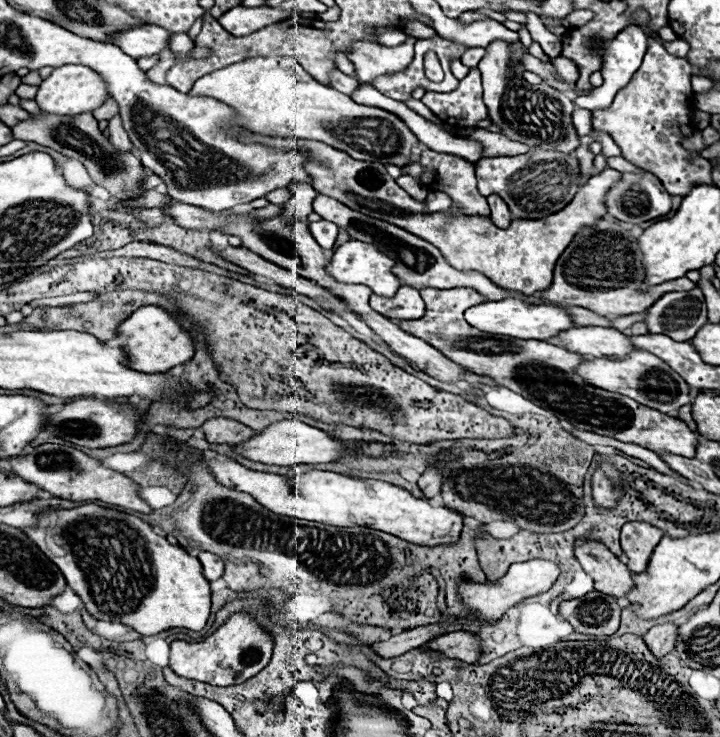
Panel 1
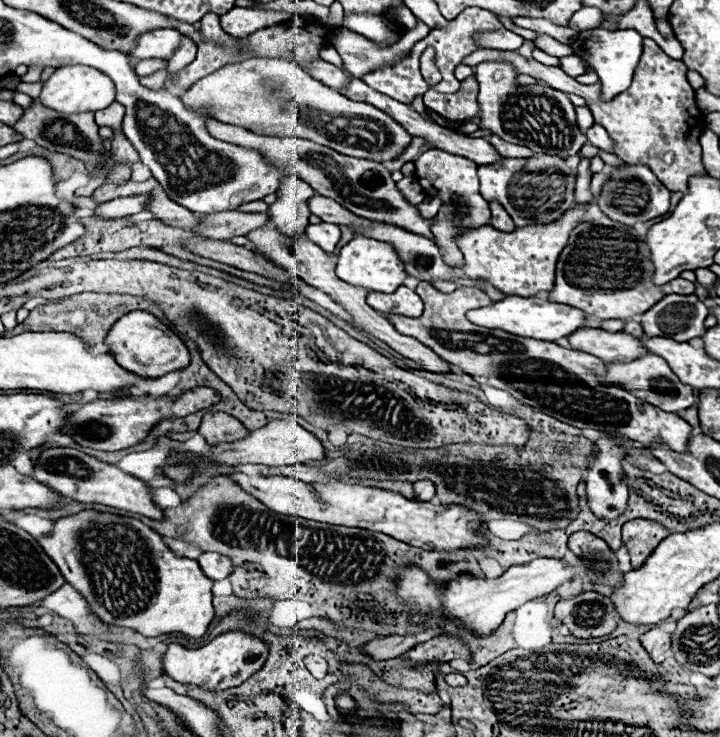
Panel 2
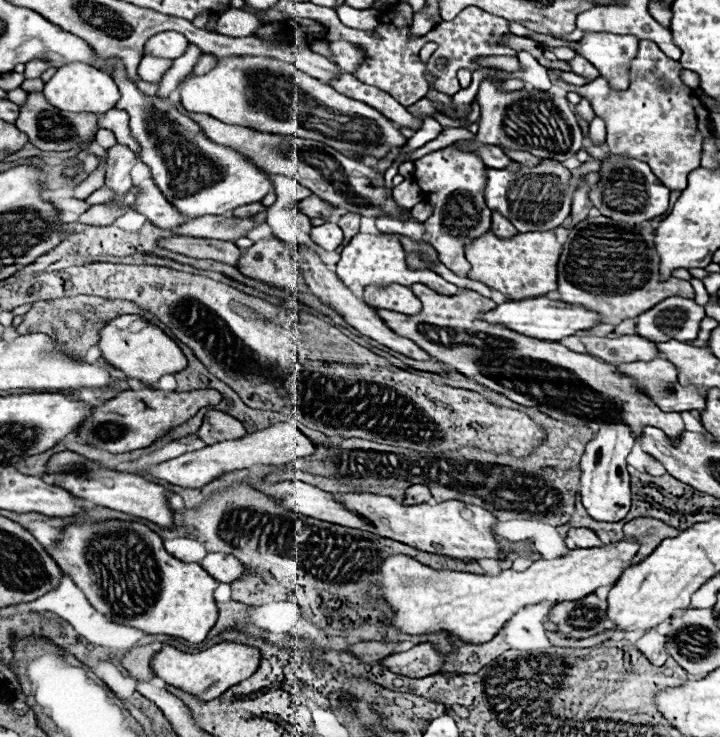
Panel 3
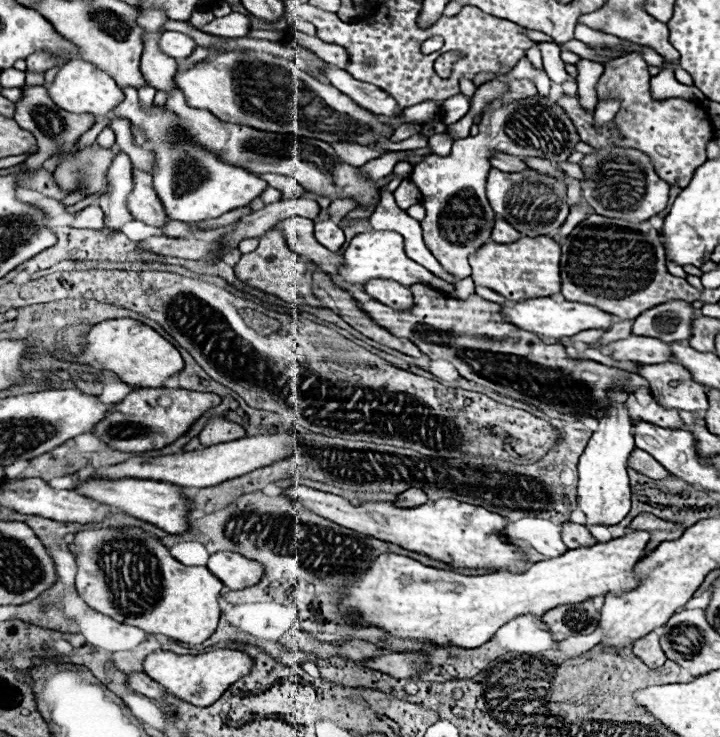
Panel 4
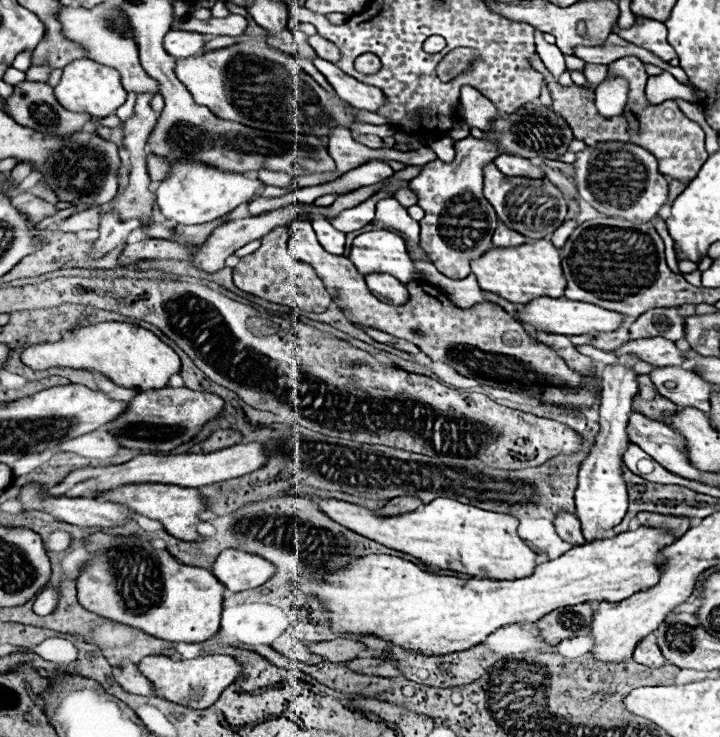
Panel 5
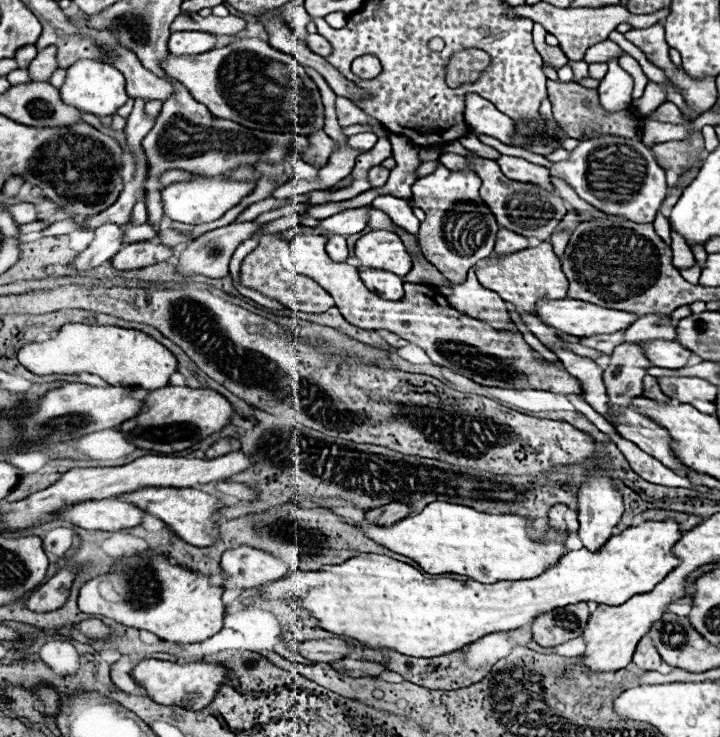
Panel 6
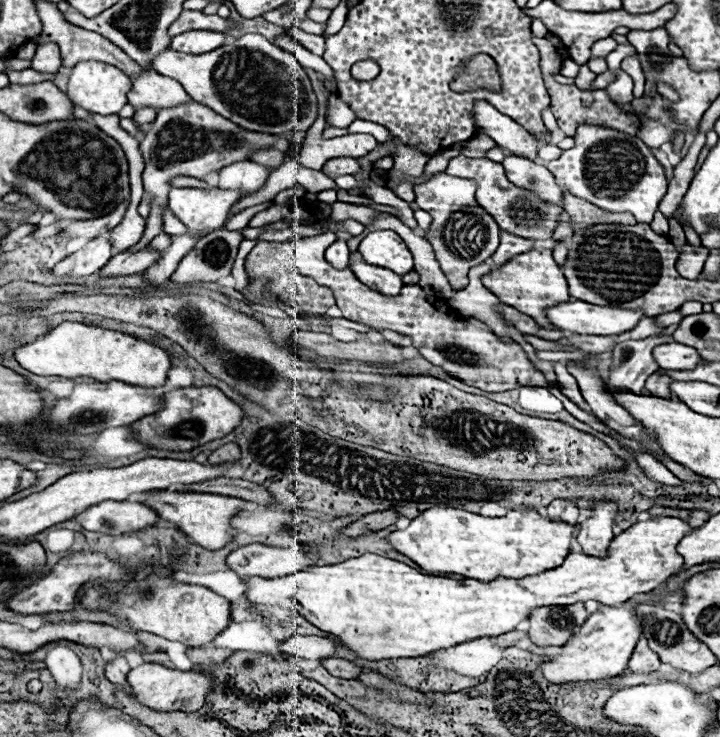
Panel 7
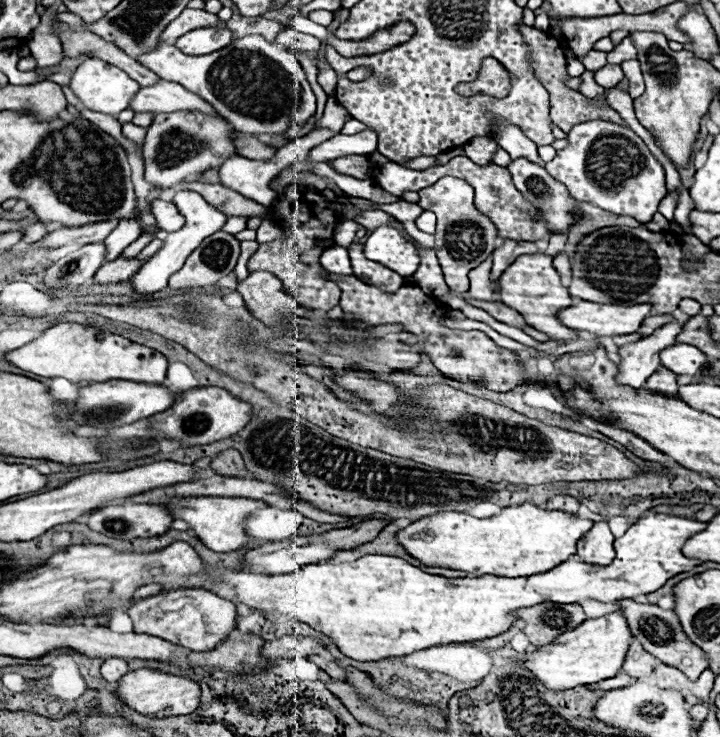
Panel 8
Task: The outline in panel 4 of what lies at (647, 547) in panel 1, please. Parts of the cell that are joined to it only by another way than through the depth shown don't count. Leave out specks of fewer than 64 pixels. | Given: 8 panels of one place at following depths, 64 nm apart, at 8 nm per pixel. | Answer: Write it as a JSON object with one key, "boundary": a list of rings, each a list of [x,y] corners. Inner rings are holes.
{"boundary":[[[640,514],[640,516],[636,516],[626,530],[628,532],[634,532],[634,530],[646,530],[646,532],[650,532],[650,542],[648,542],[648,548],[646,548],[648,554],[660,542],[664,542],[664,540],[676,540],[676,536],[680,536],[680,532],[684,532],[684,528],[680,524],[656,518],[652,514]]]}

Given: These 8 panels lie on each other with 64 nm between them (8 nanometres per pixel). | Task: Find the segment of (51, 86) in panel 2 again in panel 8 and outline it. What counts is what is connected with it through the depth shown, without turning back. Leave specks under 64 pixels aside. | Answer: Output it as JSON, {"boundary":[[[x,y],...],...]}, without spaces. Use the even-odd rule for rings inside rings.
{"boundary":[[[96,58],[84,60],[74,70],[72,80],[70,80],[70,90],[84,104],[84,108],[90,108],[90,110],[102,112],[102,114],[110,114],[110,116],[116,116],[124,108],[130,106],[130,100],[136,94],[136,88],[140,88],[140,84],[134,82],[126,72],[122,72],[120,68],[116,68],[112,64],[106,64],[102,60],[96,60]]]}

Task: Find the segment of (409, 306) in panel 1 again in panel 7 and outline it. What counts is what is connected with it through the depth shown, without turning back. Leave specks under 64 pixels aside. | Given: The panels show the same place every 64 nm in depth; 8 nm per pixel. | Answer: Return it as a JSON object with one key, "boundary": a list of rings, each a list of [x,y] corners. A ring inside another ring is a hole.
{"boundary":[[[358,252],[352,254],[350,268],[356,272],[356,276],[362,284],[366,284],[368,288],[378,290],[384,296],[394,298],[394,296],[400,294],[400,290],[404,286],[402,276],[396,276],[394,272],[388,272],[388,268],[376,268],[376,266],[364,264],[364,260],[360,260]]]}

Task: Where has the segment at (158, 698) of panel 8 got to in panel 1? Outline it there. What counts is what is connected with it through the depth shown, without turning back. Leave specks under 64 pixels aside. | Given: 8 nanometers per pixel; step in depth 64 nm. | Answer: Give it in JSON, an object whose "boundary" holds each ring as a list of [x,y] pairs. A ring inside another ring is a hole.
{"boundary":[[[238,610],[230,614],[228,620],[202,642],[174,640],[170,648],[170,668],[178,676],[200,680],[212,686],[234,686],[256,676],[256,672],[260,672],[268,664],[272,648],[274,636],[258,624],[256,614]]]}

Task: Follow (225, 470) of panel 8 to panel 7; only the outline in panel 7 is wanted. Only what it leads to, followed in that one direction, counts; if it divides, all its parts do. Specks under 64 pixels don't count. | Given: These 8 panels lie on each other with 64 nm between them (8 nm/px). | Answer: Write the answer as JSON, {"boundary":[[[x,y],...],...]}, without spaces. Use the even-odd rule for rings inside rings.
{"boundary":[[[228,442],[220,448],[216,448],[210,456],[208,456],[208,462],[210,464],[220,464],[220,460],[238,460],[240,458],[240,448],[234,444],[234,442]]]}

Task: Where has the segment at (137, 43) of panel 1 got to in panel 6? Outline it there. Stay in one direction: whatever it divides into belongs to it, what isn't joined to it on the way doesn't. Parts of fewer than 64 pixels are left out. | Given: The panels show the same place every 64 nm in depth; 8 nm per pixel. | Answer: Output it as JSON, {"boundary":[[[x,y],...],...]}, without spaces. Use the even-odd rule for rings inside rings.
{"boundary":[[[172,32],[168,38],[168,50],[174,56],[204,54],[216,46],[216,36],[208,32]]]}

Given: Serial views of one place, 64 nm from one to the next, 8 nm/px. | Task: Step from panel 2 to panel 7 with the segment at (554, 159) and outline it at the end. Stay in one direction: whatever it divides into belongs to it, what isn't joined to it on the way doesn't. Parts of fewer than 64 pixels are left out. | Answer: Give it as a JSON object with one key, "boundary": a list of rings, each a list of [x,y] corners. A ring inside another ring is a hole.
{"boundary":[[[454,156],[448,160],[448,168],[444,172],[450,172],[452,176],[468,176],[478,182],[476,198],[480,206],[492,214],[492,218],[498,222],[498,226],[506,232],[512,232],[522,238],[534,238],[534,240],[548,240],[554,234],[554,228],[558,226],[558,218],[564,212],[560,204],[548,204],[540,200],[532,190],[514,186],[506,174],[502,164],[492,162],[488,158],[466,158],[466,156]]]}

